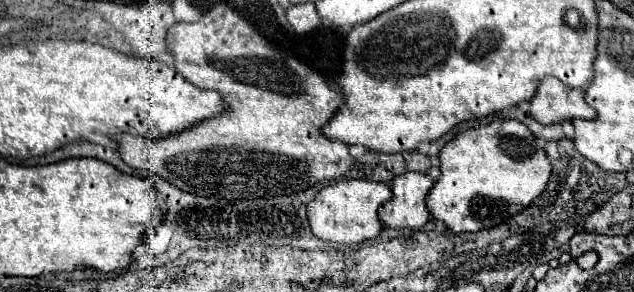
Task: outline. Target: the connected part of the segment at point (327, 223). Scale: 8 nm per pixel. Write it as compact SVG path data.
M336 180L334 184L324 186L306 208L312 234L320 240L336 242L336 244L358 244L364 240L372 240L382 230L382 224L376 216L376 210L390 196L392 196L390 188L382 182Z

